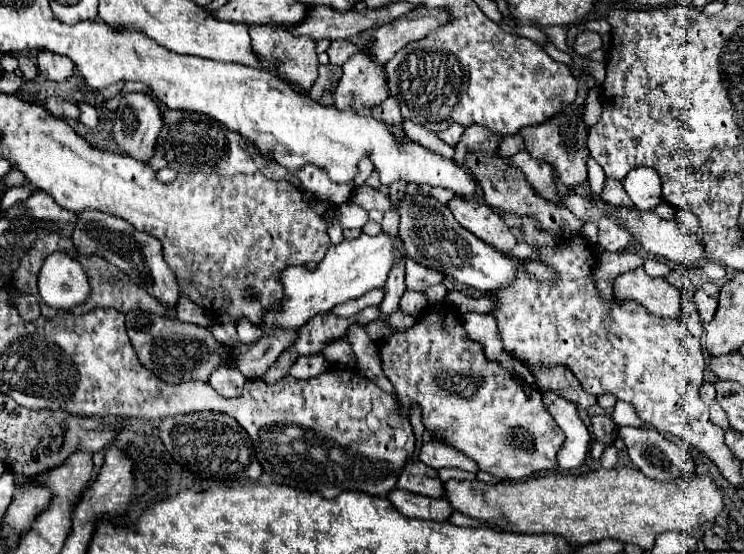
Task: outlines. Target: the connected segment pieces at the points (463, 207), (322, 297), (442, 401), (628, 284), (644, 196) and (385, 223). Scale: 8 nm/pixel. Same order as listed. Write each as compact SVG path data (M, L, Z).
M452 198L448 202L448 208L452 210L458 224L466 230L470 230L476 238L490 244L496 250L510 252L516 244L514 234L506 226L500 214L494 214L494 210L480 202L480 200L466 200L466 198Z
M380 232L378 236L366 236L362 234L360 238L356 240L344 240L342 244L336 244L336 246L330 246L324 260L314 268L306 268L306 266L288 266L284 272L282 272L282 282L284 282L284 298L280 302L280 310L268 310L264 314L264 334L272 334L276 328L294 328L298 330L300 326L304 326L312 316L316 314L324 314L324 312L330 312L336 304L342 304L342 302L348 302L348 300L354 300L354 298L360 298L362 294L366 294L368 290L374 290L374 288L384 288L386 280L388 280L388 274L390 270L396 266L398 258L396 258L396 246L394 246L394 238L386 232Z
M446 306L426 310L418 322L404 332L394 330L388 340L380 342L380 358L382 370L394 384L402 406L408 408L412 402L418 402L422 406L424 426L432 430L436 438L478 462L482 472L498 476L500 480L520 480L534 472L556 468L556 452L562 444L562 432L544 408L542 394L532 392L528 398L496 362L488 362L482 348L468 340L460 318L454 312L446 312Z
M636 268L618 276L614 282L616 300L638 300L650 314L660 318L676 318L680 312L680 292L664 278L652 278L644 268Z
M634 168L622 186L638 210L654 210L662 202L662 182L652 168Z
M396 208L388 210L388 214L384 214L384 220L382 220L382 230L390 230L390 234L394 234L398 232L398 224L400 224L398 210Z

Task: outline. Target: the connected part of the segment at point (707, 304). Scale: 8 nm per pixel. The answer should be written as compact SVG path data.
M702 288L696 290L694 294L694 304L698 306L698 312L700 312L700 318L704 324L708 324L712 318L714 318L714 312L716 312L716 306L718 306L718 300L708 296Z

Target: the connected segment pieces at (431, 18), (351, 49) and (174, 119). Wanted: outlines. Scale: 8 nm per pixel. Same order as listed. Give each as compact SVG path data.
M416 8L414 12L374 30L370 54L374 54L378 62L386 64L402 46L426 38L428 32L438 30L438 26L444 26L448 22L450 12L446 12L446 8Z
M334 40L332 46L328 48L328 56L330 56L330 64L342 66L348 58L352 58L358 52L358 46L348 42L348 40Z
M166 110L162 114L162 120L164 126L158 136L154 160L148 162L156 172L162 168L172 168L176 172L218 172L222 176L262 172L270 178L284 178L286 174L286 170L280 168L276 160L260 156L258 148L252 142L242 138L238 132L228 130L214 118L208 118L198 112Z

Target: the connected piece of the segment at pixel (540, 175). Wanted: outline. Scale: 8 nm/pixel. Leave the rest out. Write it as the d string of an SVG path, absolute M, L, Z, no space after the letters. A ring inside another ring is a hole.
M526 150L514 154L510 158L510 162L524 172L526 180L530 182L530 186L538 194L542 194L550 202L556 202L558 200L558 192L556 192L556 186L554 186L554 180L552 180L554 168L548 162L538 160L538 158L532 158Z

